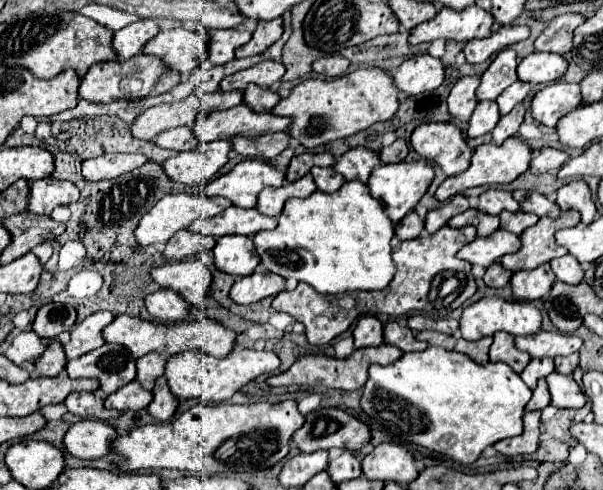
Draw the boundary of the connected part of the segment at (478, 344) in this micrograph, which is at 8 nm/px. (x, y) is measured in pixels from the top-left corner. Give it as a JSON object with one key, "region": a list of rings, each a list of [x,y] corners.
{"region":[[[484,337],[480,341],[474,341],[474,343],[468,343],[464,339],[458,339],[458,347],[454,347],[454,351],[462,351],[466,355],[470,355],[470,359],[478,365],[484,365],[488,363],[488,349],[492,345],[492,337]]]}

